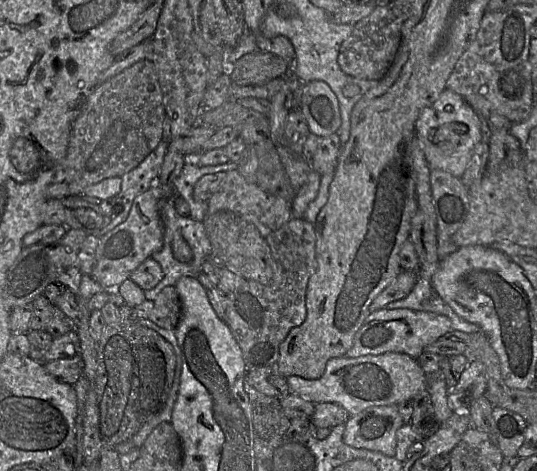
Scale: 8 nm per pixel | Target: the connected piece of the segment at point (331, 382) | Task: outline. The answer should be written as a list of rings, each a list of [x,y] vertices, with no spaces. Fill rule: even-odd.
[[[386,352],[360,357],[336,357],[328,360],[319,379],[304,379],[296,375],[287,377],[290,393],[312,403],[331,402],[341,405],[350,416],[373,406],[398,405],[427,389],[427,374],[418,360],[405,353]]]

